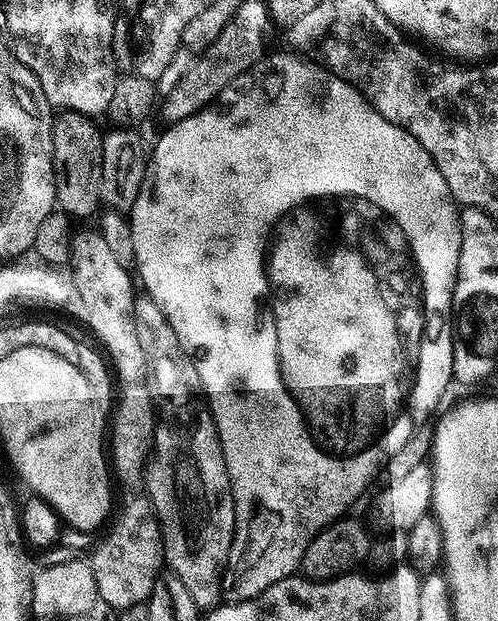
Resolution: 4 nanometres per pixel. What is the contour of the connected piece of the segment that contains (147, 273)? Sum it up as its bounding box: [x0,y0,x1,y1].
[128,52,462,603]

